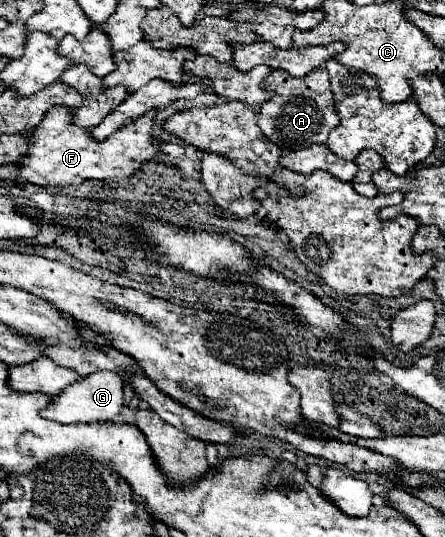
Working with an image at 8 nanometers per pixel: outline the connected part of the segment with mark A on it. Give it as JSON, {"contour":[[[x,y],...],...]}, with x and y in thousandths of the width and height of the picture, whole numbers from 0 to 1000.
{"contour":[[[733,127],[701,130],[683,145],[647,142],[620,130],[620,205],[589,205],[580,223],[580,235],[589,238],[598,257],[607,257],[634,276],[670,279],[701,268],[728,268],[737,261],[737,246],[755,238],[755,231],[760,212],[742,168],[742,138]]]}

